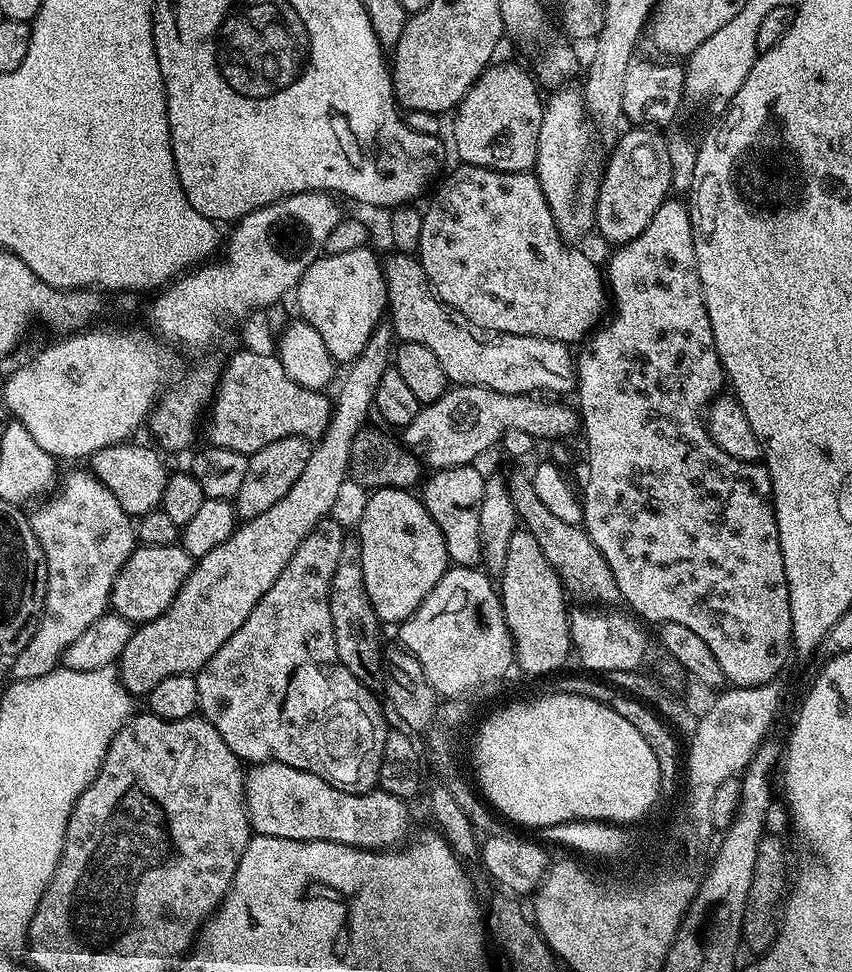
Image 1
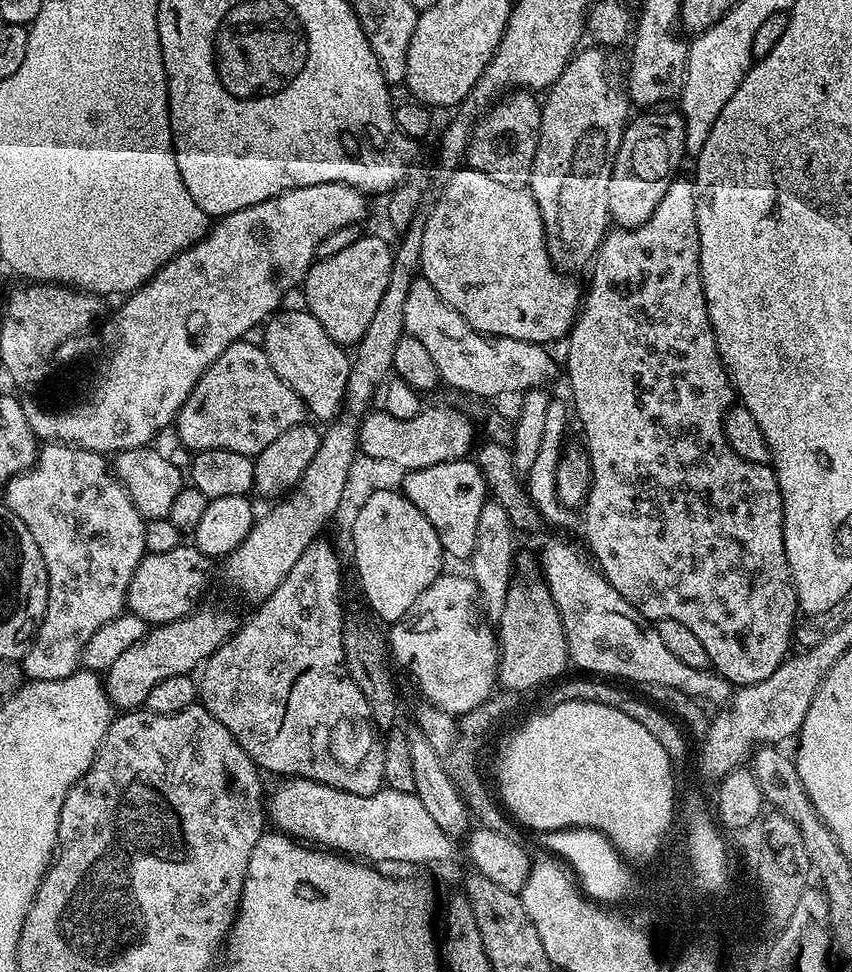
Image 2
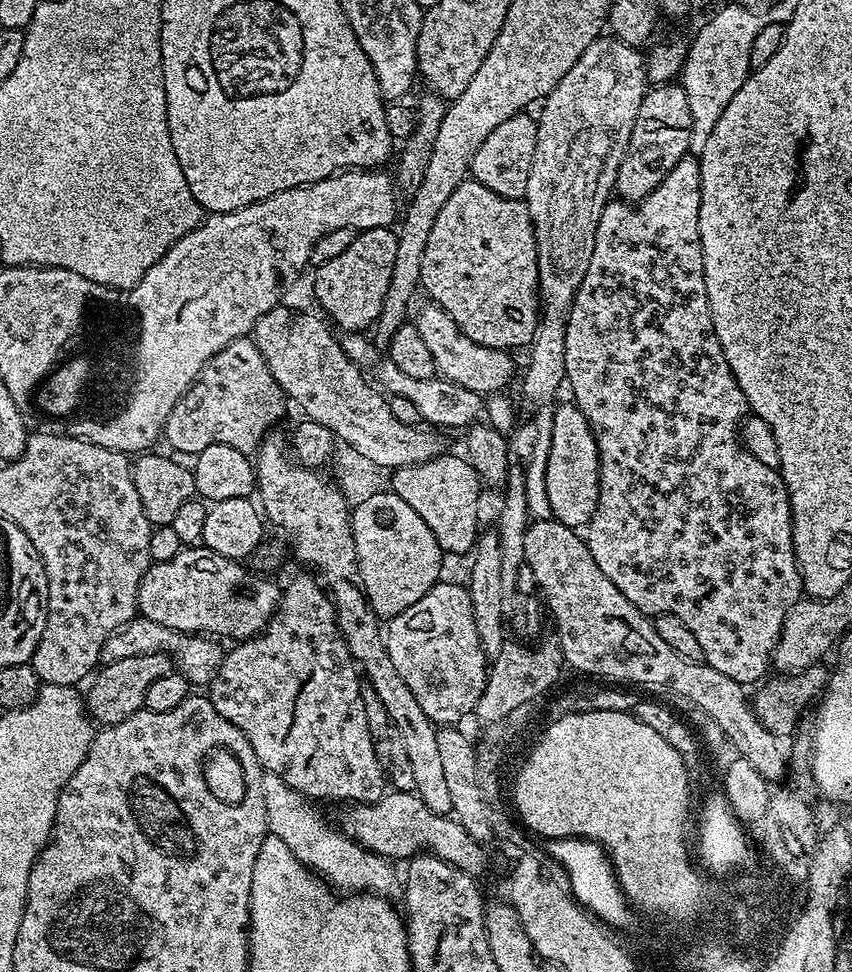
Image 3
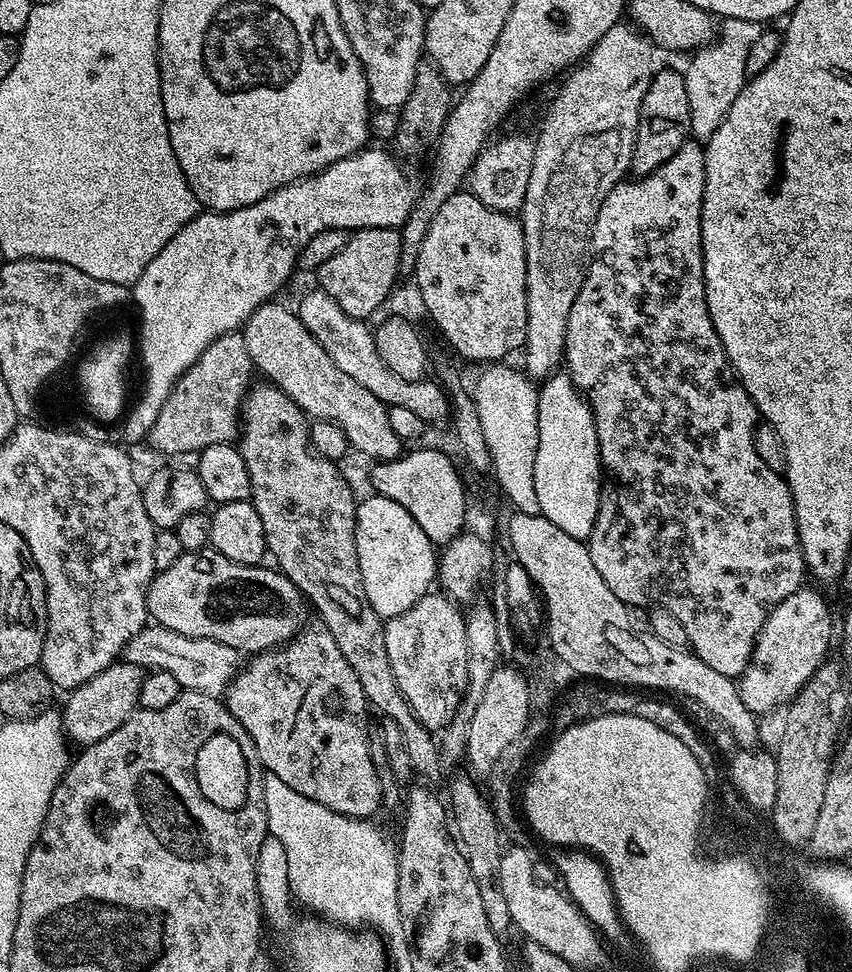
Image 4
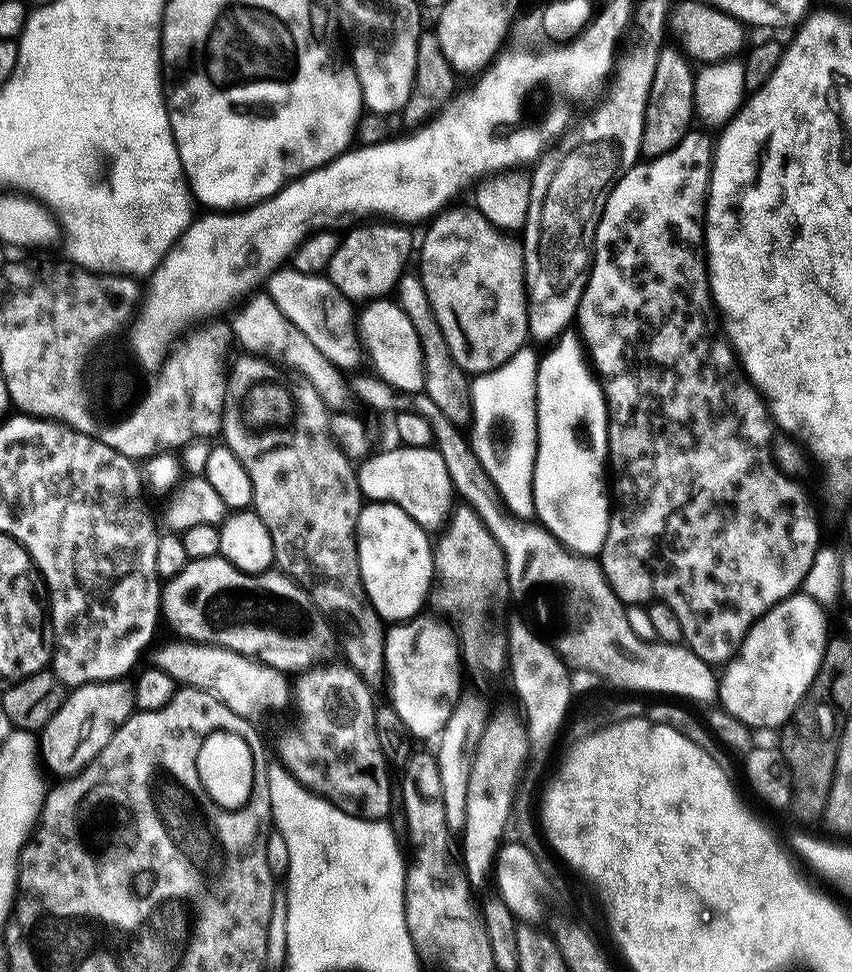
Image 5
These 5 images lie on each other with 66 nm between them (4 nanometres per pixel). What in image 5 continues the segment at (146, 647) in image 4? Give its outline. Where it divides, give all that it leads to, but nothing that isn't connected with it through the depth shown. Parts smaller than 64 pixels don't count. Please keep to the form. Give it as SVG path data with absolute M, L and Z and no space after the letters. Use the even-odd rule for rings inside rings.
M172 638L169 644L158 644L151 649L151 667L170 674L177 685L209 692L211 696L218 698L218 702L230 706L234 714L252 718L255 717L254 714L260 714L267 708L282 708L287 703L289 705L290 682L285 673L277 668L259 664L249 656L213 644L197 644L183 638Z

